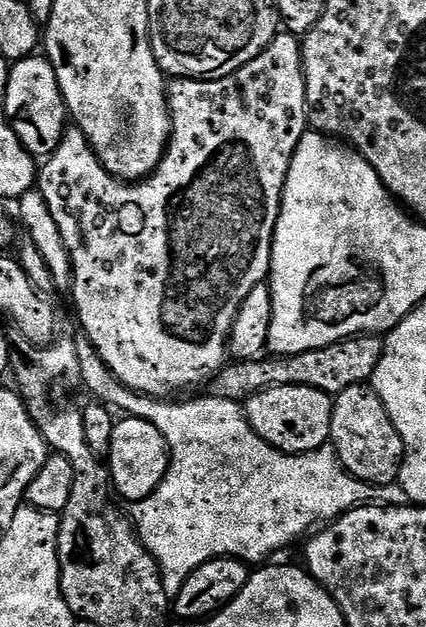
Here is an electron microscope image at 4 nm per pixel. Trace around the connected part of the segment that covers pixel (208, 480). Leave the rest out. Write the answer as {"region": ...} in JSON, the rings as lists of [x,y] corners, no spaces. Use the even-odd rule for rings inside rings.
{"region":[[[78,338],[76,345],[81,383],[93,394],[92,398],[122,416],[151,421],[151,425],[155,425],[155,429],[163,433],[169,446],[169,468],[163,481],[148,497],[132,504],[131,518],[137,528],[138,539],[153,554],[159,565],[165,592],[170,597],[183,589],[183,581],[187,581],[190,573],[212,559],[241,559],[250,565],[261,565],[272,560],[269,558],[276,551],[291,546],[300,535],[308,536],[318,525],[328,524],[355,507],[403,507],[409,503],[400,482],[377,485],[365,483],[350,475],[332,446],[326,445],[307,453],[288,455],[267,445],[267,441],[263,441],[263,437],[259,437],[259,433],[251,429],[245,416],[245,408],[236,399],[204,397],[205,399],[189,399],[186,403],[169,403],[173,401],[143,395],[140,391],[124,387],[116,379],[89,339]]]}

